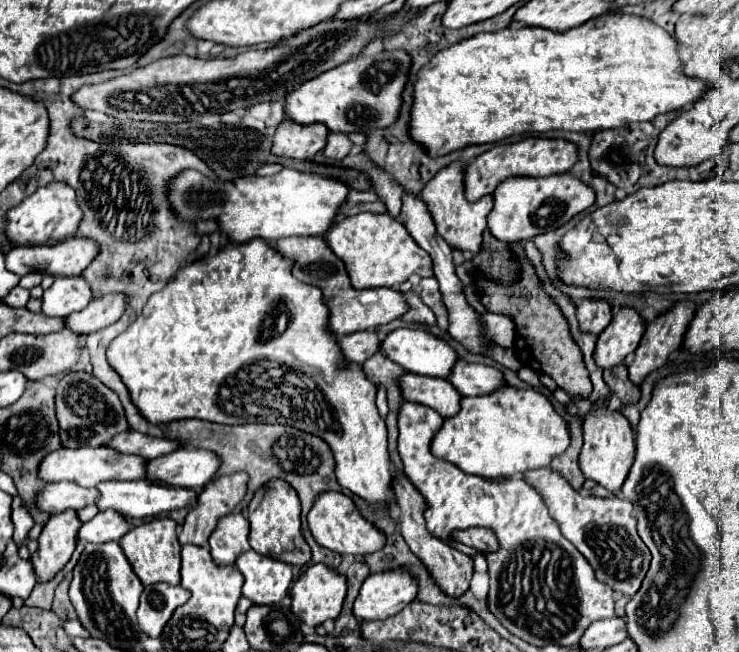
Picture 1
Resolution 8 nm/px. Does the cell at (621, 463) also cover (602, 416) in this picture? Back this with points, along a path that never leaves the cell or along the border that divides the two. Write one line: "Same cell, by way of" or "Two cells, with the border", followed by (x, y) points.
Same cell, by way of (623, 461)

